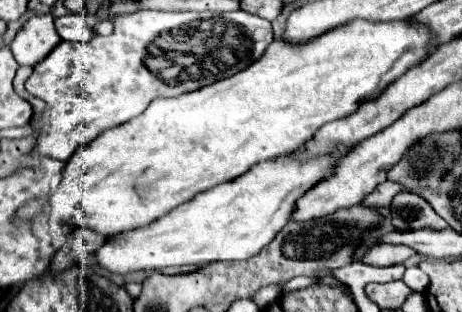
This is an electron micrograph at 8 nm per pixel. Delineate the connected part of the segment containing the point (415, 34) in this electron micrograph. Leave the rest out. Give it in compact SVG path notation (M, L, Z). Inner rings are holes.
M357 19L349 25L327 31L303 47L273 41L263 57L251 63L245 71L181 97L155 99L139 117L113 129L105 129L93 139L93 143L67 161L59 187L41 199L31 199L19 207L17 219L31 223L33 219L47 215L49 223L73 229L87 227L105 237L147 225L173 207L191 201L197 193L233 181L261 161L299 149L321 125L353 113L359 103L379 95L391 81L425 59L429 55L429 37L431 35L425 27L411 25L409 21L369 23Z

